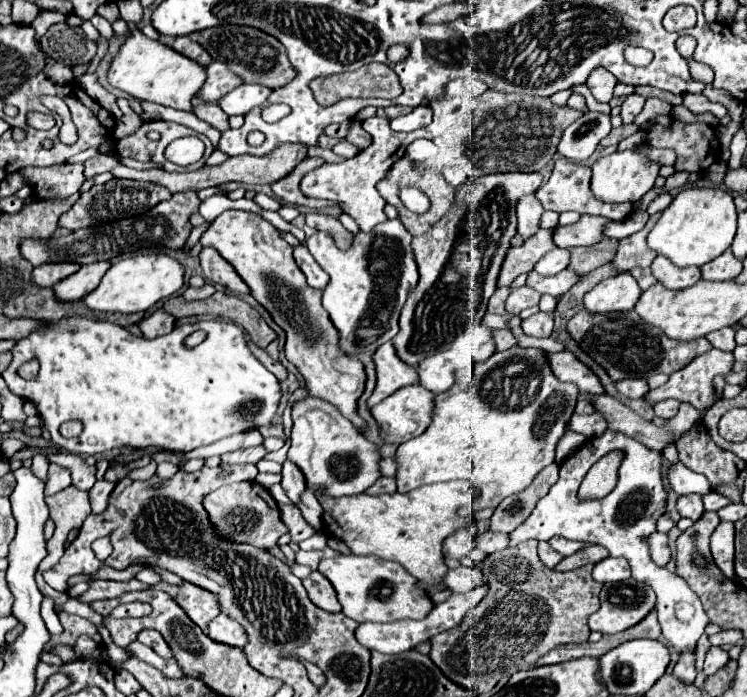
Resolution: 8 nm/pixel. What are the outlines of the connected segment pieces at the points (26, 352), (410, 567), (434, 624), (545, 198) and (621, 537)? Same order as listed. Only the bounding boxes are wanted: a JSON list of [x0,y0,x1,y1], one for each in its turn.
[[3,318,281,454],[319,480,477,586],[355,590,483,654],[535,158,631,220],[509,430,709,654]]

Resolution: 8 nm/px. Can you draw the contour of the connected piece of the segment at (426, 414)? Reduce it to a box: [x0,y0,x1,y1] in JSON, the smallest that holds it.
[371,386,433,444]

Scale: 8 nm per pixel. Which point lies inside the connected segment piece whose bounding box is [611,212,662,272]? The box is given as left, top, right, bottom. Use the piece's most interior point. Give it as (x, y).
(632, 253)

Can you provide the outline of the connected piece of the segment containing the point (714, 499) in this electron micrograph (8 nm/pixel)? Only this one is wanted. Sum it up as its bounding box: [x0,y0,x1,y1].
[703,492,731,510]

